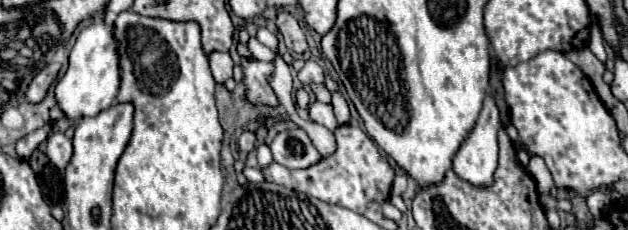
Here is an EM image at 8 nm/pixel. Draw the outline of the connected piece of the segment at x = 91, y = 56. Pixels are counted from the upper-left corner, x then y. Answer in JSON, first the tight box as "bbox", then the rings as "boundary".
{"bbox":[54,20,120,122],"boundary":[[[100,20],[80,32],[70,52],[70,66],[54,88],[56,102],[64,112],[66,120],[70,122],[86,116],[98,116],[98,112],[104,112],[114,104],[118,86],[120,86],[120,70],[118,70],[116,40],[112,36],[112,26]]]}

